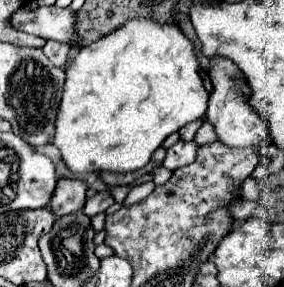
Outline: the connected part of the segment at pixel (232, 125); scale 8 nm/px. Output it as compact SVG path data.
M211 57L209 59L211 69L209 79L213 85L211 97L209 97L209 107L207 107L207 121L213 123L217 131L217 139L229 147L247 147L247 145L257 145L259 141L265 139L267 133L267 121L247 105L247 97L251 97L251 87L247 85L247 79L239 73L239 67L233 61L227 61L225 57Z

